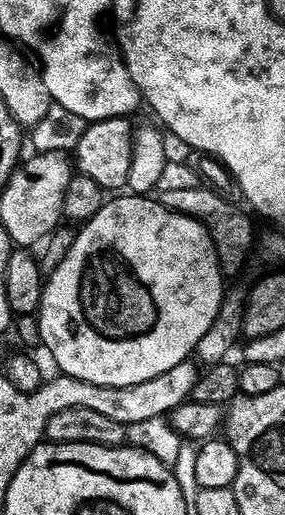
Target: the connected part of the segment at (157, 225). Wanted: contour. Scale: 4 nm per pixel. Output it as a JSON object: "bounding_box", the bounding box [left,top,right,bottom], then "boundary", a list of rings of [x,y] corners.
{"bounding_box":[38,192,226,386],"boundary":[[[124,192],[119,196],[109,197],[97,214],[76,230],[76,239],[74,244],[70,244],[70,252],[66,252],[66,260],[62,260],[62,264],[58,264],[58,268],[54,268],[54,272],[47,275],[38,311],[43,349],[46,348],[52,353],[60,374],[69,374],[71,378],[90,384],[129,386],[142,384],[146,380],[154,380],[154,376],[162,376],[162,372],[170,372],[174,364],[185,361],[195,351],[198,340],[202,340],[206,328],[210,328],[221,302],[226,297],[223,281],[225,282],[225,279],[220,273],[216,249],[201,222],[166,208],[152,196]]]}

